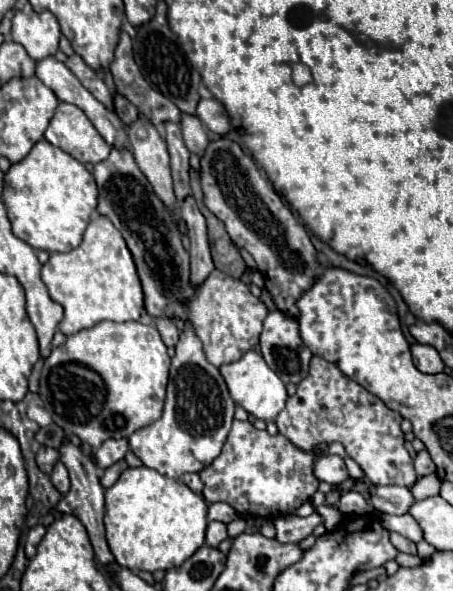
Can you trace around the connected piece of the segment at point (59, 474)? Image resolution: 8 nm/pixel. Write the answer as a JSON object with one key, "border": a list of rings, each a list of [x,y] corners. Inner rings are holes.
{"border":[[[57,461],[57,463],[55,463],[55,469],[51,471],[51,475],[49,475],[49,477],[51,477],[53,485],[57,487],[57,491],[61,491],[63,495],[65,495],[65,493],[67,493],[67,489],[71,487],[71,485],[69,485],[69,473],[67,473],[67,469],[65,469],[65,465],[63,465],[61,461]]]}

